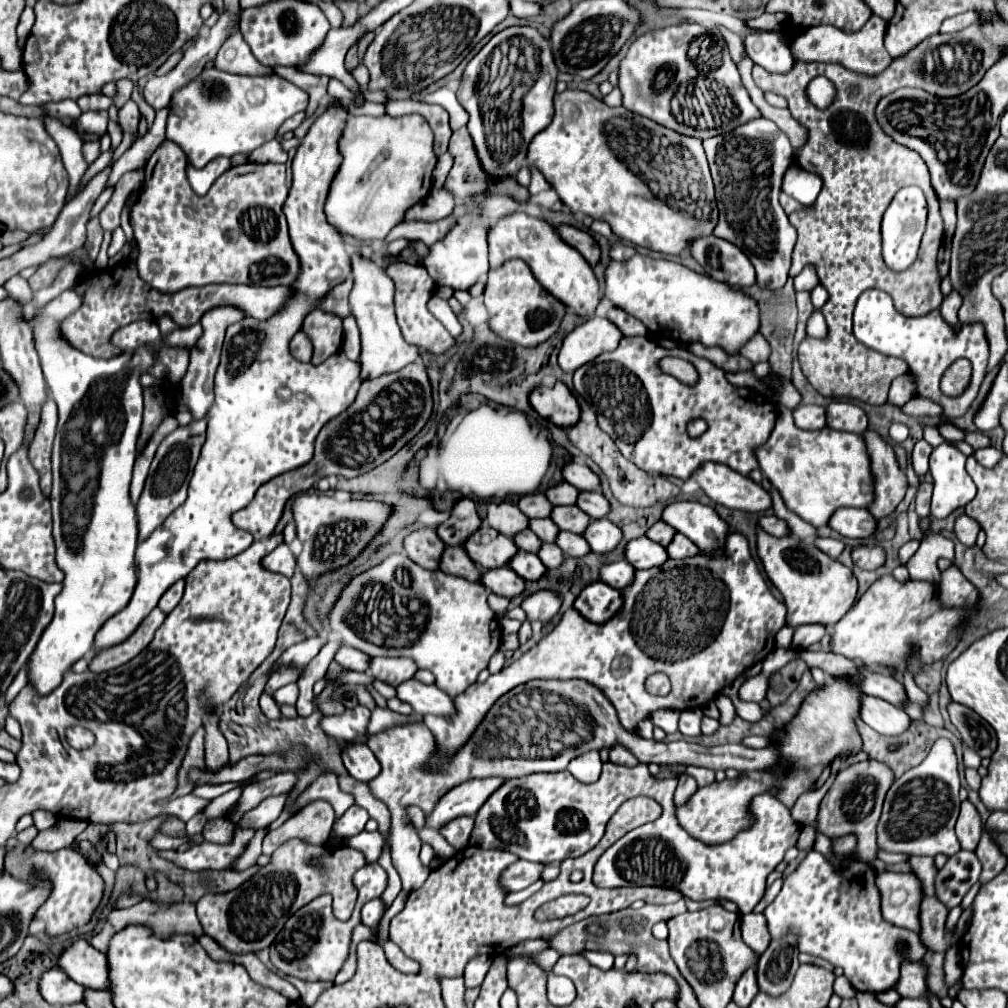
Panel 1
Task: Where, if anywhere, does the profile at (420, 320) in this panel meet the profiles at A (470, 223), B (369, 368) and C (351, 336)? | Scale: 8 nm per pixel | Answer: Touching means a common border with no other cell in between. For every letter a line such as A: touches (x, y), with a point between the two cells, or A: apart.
A: touches (429, 274)
B: touches (395, 313)
C: apart

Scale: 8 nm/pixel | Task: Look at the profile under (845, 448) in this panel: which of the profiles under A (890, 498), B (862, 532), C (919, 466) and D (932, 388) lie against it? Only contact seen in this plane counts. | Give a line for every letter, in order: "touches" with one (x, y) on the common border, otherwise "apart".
A: touches (871, 468)
B: touches (845, 507)
C: apart
D: apart

